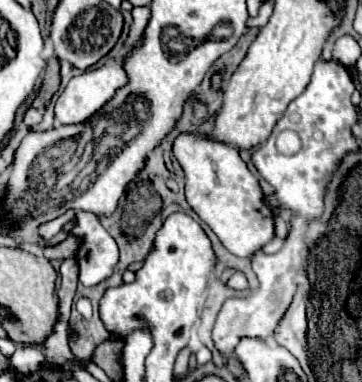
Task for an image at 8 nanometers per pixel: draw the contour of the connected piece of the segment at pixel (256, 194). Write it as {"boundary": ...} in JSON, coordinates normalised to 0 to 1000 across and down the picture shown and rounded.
{"boundary":[[[497,351],[481,372],[481,403],[514,450],[519,534],[564,581],[580,586],[641,665],[691,675],[762,618],[757,550],[735,534],[713,466],[685,445],[646,382],[597,372],[558,351]]]}

